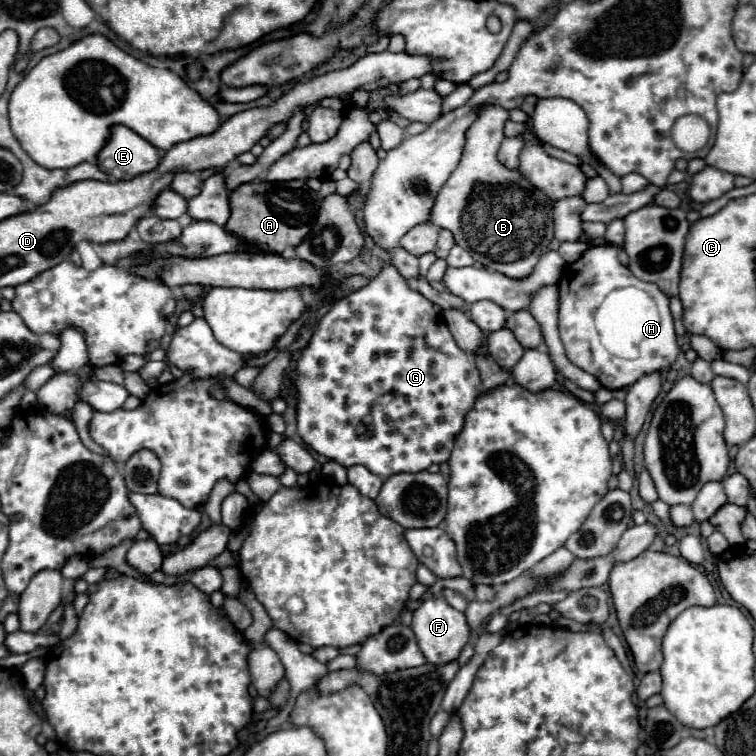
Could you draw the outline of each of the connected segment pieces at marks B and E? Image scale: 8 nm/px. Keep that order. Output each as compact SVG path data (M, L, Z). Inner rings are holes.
M499 105L479 109L477 119L465 133L461 161L439 189L429 221L441 229L449 229L457 245L465 247L481 265L507 277L523 279L533 271L541 255L541 245L545 251L553 237L553 201L541 189L535 189L521 171L507 169L497 161L497 149L505 137L503 125L507 119L509 111ZM505 183L519 185L515 185L515 191L485 191L487 185L497 187Z
M113 125L107 143L97 155L97 167L117 181L153 171L159 165L157 149L125 125Z

